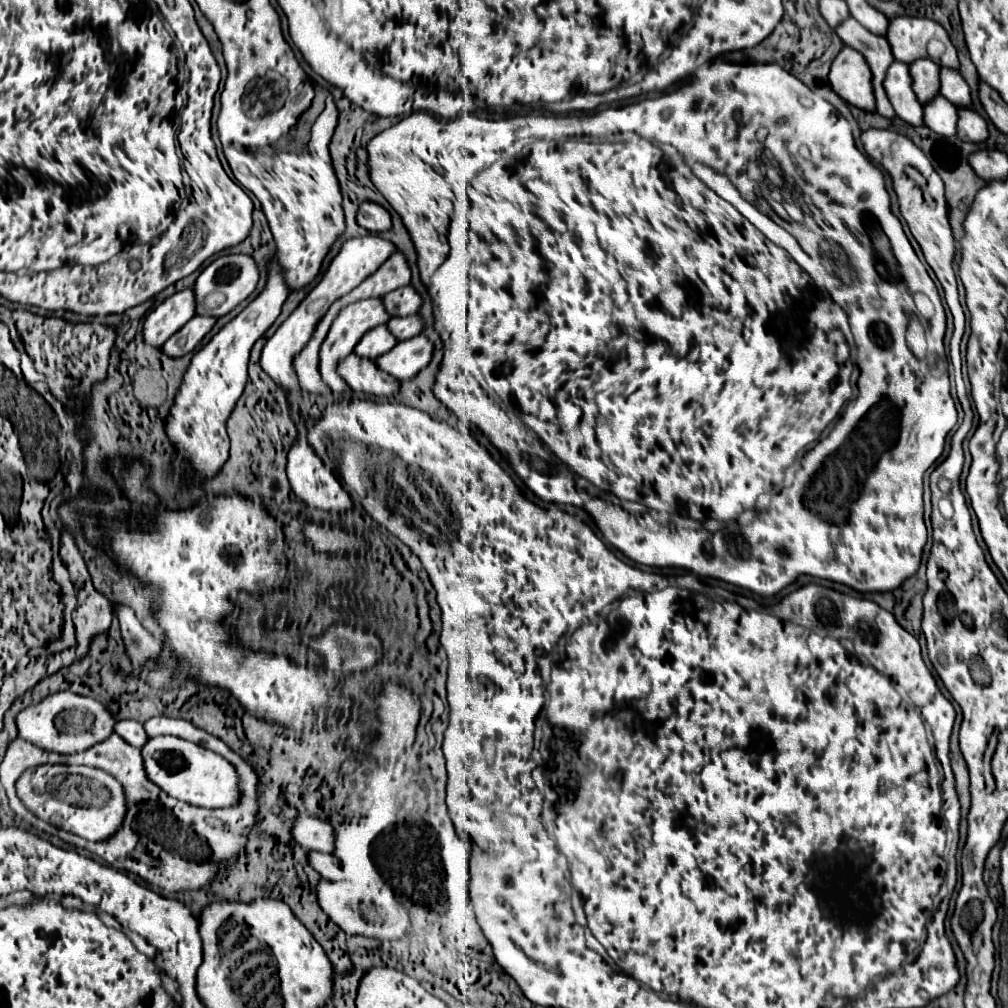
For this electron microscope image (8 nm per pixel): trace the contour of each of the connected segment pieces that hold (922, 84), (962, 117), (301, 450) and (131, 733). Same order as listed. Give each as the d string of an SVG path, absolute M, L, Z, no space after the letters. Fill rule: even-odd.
M918 59L908 65L910 77L912 77L912 91L920 103L930 101L938 95L940 83L938 83L938 71L940 67L932 59Z
M958 107L956 137L970 143L982 143L988 137L988 125L974 109Z
M304 423L304 427L300 425L300 437L296 441L296 445L290 449L288 453L288 479L292 485L292 491L296 493L298 499L302 499L306 505L312 505L316 509L324 509L324 511L346 511L352 507L352 499L348 497L348 493L342 489L342 485L338 483L338 479L322 465L322 461L316 457L316 453L312 453L312 447L306 443L306 429L308 423Z
M118 721L114 725L114 731L124 739L128 741L132 747L142 747L146 741L148 741L148 735L146 731L142 729L142 723L138 721Z

